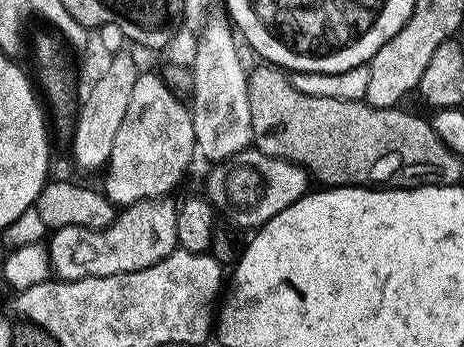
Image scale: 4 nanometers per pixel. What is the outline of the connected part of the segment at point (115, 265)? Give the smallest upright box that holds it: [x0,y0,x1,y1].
[49,200,179,282]

